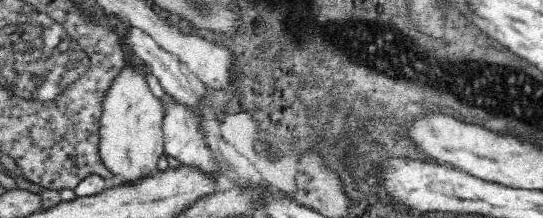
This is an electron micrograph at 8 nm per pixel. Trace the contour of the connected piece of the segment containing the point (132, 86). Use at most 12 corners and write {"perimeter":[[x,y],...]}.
{"perimeter":[[133,59],[103,98],[99,153],[112,184],[151,175],[164,113]]}

